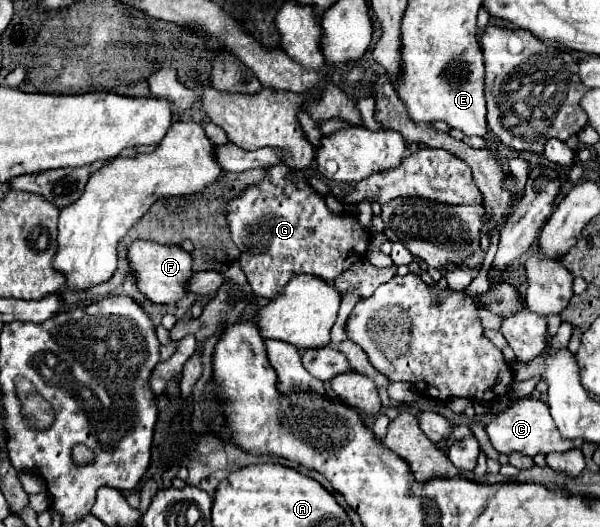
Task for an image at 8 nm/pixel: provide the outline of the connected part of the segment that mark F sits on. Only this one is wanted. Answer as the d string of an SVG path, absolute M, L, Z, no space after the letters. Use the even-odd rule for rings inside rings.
M134 241L128 247L128 259L134 267L134 275L138 279L140 291L154 303L176 303L184 295L190 293L192 271L192 255L178 245L160 245L154 241Z

